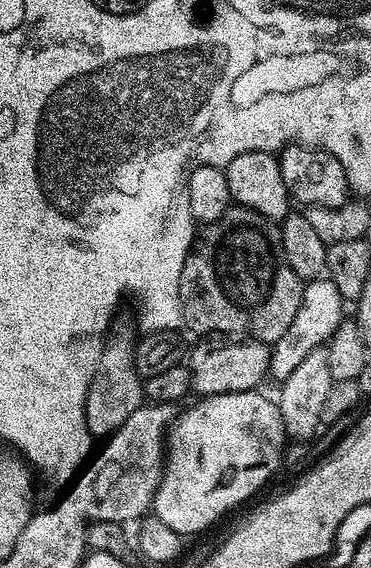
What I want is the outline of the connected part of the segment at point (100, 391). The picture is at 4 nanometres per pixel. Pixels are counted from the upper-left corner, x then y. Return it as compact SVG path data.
M121 330L108 335L105 346L99 356L99 364L93 373L89 391L85 397L85 423L90 435L108 436L135 412L135 408L143 405L143 379L133 367L133 348L135 338L127 331Z

